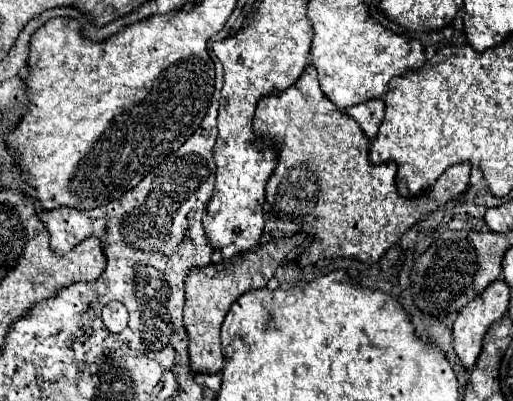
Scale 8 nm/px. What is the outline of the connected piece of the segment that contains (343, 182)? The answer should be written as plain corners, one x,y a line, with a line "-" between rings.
306,67
302,77
290,85
280,95
270,95
260,99
256,117
254,117
254,133
262,139
272,141
276,145
278,153
278,167
274,169
270,183
266,187
266,199
274,207
272,215
282,219
284,223
298,223
308,235
312,235
312,255
298,257
298,259
284,259
282,265
276,269
278,281
310,281
318,275
326,273
324,259
316,257
348,257
348,259
336,259
334,267
346,269
348,265
362,261
362,263
376,263
388,249
400,239
400,233
408,231
414,223
418,223
426,213
446,205
448,201
460,197
468,189
468,177
470,177
470,165
458,163
450,169
446,169
436,185
428,189
426,193
406,199
400,197
396,191
396,165
394,163
382,163
382,165
370,165
368,163
368,139
354,123
352,117
348,117
344,111
334,109
330,101
326,101
326,95
322,93
318,85
316,71
312,67

